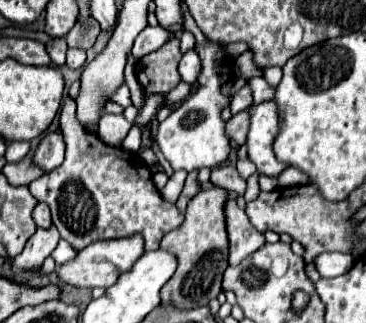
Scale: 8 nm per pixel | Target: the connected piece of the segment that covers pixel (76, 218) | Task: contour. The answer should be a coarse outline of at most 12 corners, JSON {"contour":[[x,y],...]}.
{"contour":[[59,118],[65,162],[29,190],[75,250],[181,226],[147,164]]}

